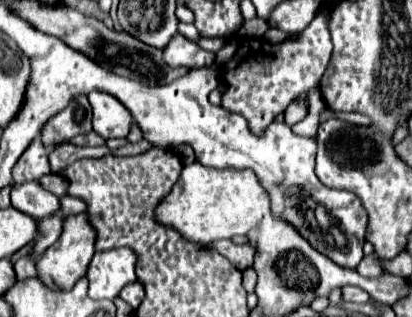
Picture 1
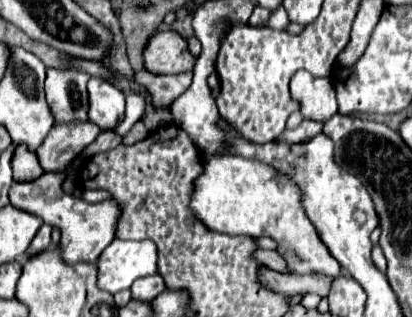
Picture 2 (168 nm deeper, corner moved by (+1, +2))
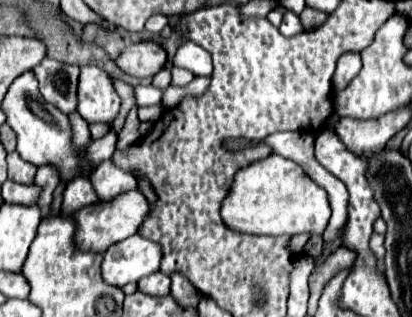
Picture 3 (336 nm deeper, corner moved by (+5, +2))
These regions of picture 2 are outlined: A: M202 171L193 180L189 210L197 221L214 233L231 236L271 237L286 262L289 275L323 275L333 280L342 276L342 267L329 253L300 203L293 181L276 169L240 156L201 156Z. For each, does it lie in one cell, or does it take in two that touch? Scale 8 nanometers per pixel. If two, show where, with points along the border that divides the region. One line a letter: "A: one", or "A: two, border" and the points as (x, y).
A: one

